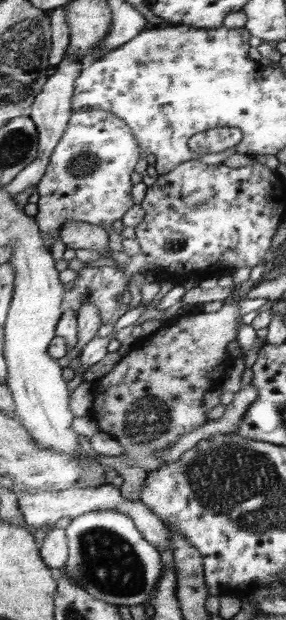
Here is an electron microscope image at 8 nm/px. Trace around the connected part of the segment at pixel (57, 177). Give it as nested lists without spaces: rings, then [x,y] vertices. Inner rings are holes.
[[[78,110],[72,113],[60,144],[52,152],[47,172],[36,184],[40,195],[37,203],[39,212],[34,218],[41,233],[44,233],[44,246],[51,246],[69,220],[102,227],[122,220],[133,207],[131,174],[142,158],[139,147],[135,132],[112,111]]]

